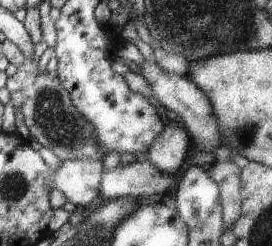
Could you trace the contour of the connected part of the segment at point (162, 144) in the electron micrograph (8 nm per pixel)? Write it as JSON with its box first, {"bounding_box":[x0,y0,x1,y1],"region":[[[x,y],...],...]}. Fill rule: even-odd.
{"bounding_box":[148,123,191,177],"region":[[[181,123],[171,124],[154,139],[154,143],[148,149],[148,160],[166,177],[178,175],[191,150],[191,139]]]}

